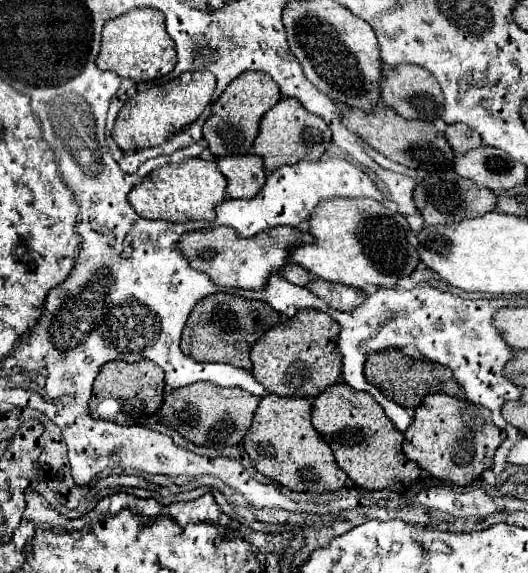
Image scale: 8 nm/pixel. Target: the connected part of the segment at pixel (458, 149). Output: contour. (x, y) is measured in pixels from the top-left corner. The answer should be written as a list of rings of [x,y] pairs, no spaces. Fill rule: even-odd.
[[[452,123],[446,129],[446,139],[450,143],[450,147],[454,149],[456,155],[464,155],[470,149],[476,149],[482,145],[482,137],[478,131],[470,129],[468,125],[462,123]]]

